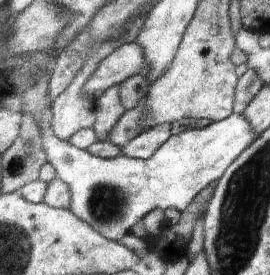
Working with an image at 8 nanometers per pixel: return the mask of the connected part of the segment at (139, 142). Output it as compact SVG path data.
M156 124L152 129L132 138L120 148L120 153L129 158L148 159L162 143L170 139L171 134L170 124Z

